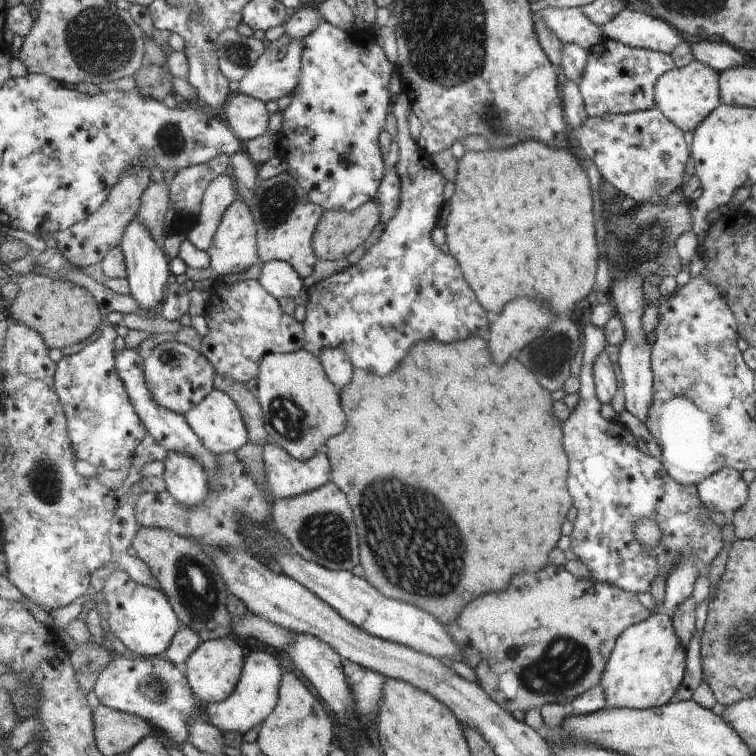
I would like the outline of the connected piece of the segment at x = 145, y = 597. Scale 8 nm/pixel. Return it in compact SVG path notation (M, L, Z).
M115 567L112 575L104 582L104 593L109 607L109 618L105 623L108 632L116 635L128 649L142 657L159 657L168 652L182 627L169 595L132 578L121 567Z

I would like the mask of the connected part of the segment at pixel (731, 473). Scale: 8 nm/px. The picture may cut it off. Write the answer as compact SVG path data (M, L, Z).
M730 467L718 470L696 487L705 508L716 512L734 512L749 498L749 492L746 492L749 488L740 471Z

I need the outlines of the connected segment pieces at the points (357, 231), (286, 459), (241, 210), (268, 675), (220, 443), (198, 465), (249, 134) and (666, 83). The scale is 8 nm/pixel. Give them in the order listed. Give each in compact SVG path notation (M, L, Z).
M365 202L360 208L348 212L324 210L314 233L314 254L322 260L342 260L354 252L378 224L378 206Z
M269 439L263 445L263 465L265 468L265 477L268 478L270 488L276 494L276 499L297 497L299 494L320 488L320 486L330 482L333 478L332 463L328 460L324 450L319 450L308 460L299 461L288 451L285 451L283 447L278 446L277 443Z
M235 200L221 218L221 224L218 225L214 246L209 250L213 258L212 267L218 271L220 278L226 274L244 272L244 270L248 270L250 266L257 263L260 256L260 252L257 250L257 233L257 222L249 209L249 205L245 201Z
M251 652L242 669L241 681L236 690L225 701L206 706L209 718L220 732L240 732L245 734L256 724L264 722L274 710L278 702L278 686L280 684L280 664L268 652Z
M217 388L196 409L192 409L187 414L187 419L206 448L215 455L227 452L234 453L235 450L242 448L248 442L249 432L246 432L247 426L240 408L229 395Z
M168 452L164 477L172 496L189 507L203 503L210 494L207 468L200 459L188 453Z
M236 92L226 109L228 127L242 142L252 141L268 130L268 110L260 99Z
M692 61L681 68L674 67L658 78L654 85L655 106L670 122L682 130L694 132L701 122L721 104L720 74L713 67Z

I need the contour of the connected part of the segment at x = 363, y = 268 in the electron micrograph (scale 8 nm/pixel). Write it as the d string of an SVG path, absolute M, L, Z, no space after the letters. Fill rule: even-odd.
M401 93L396 96L394 113L397 122L396 140L399 146L398 176L401 193L394 218L389 220L378 242L373 244L357 264L349 265L342 272L322 279L305 293L306 316L304 349L317 357L326 347L342 349L353 368L384 376L396 370L402 358L418 341L453 343L466 340L474 335L486 338L489 332L490 316L479 298L471 289L461 271L457 259L444 253L430 240L430 232L436 228L440 206L445 206L444 185L447 180L435 167L432 157L422 151L408 130L408 114L411 106L408 97Z

